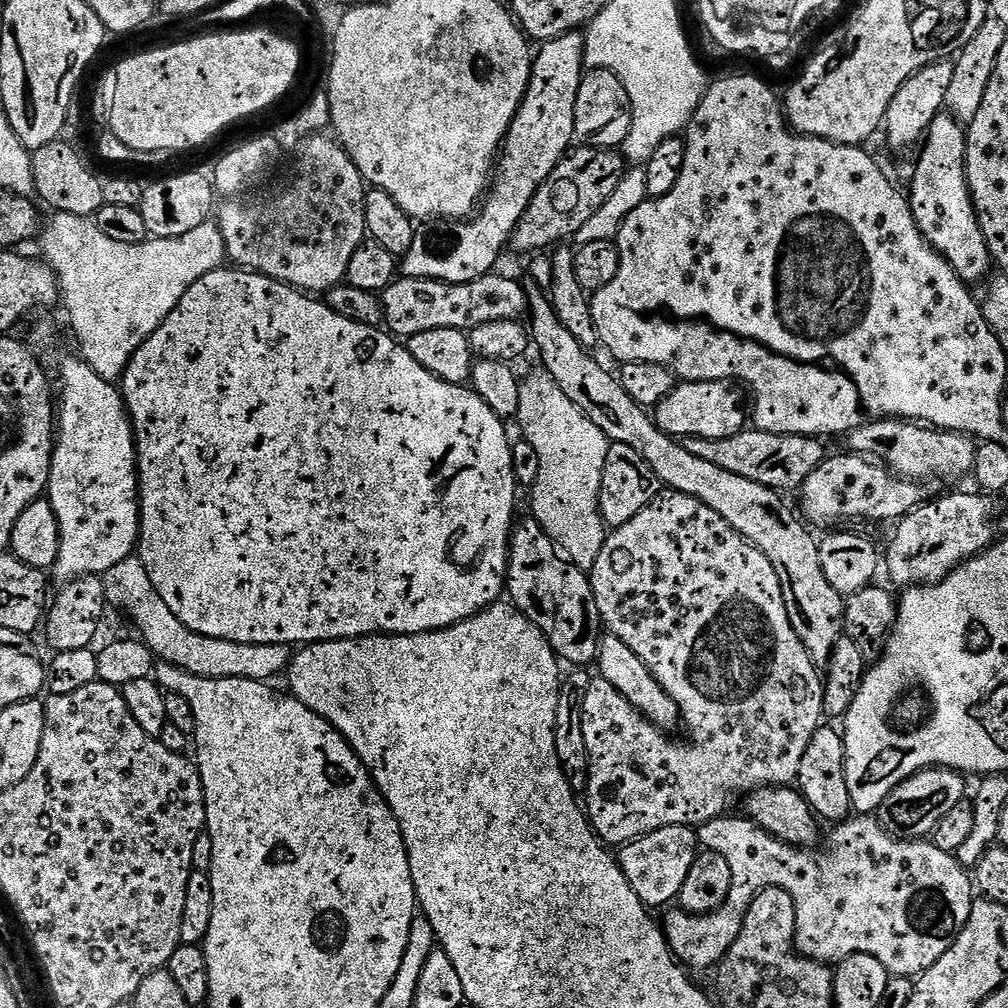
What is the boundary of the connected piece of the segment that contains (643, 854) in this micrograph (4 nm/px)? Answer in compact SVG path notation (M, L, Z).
M689 825L660 827L650 835L640 836L619 849L620 869L645 905L649 908L662 906L679 897L682 882L696 861L699 846L697 831Z

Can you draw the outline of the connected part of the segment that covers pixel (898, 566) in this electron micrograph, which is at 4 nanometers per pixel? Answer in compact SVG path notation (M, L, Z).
M958 492L948 494L934 502L927 501L899 519L895 525L896 532L888 544L886 554L884 553L884 568L885 570L887 568L889 576L900 584L899 586L927 586L940 583L957 565L979 555L993 543L996 536L993 523L992 526L990 524L994 512L994 504L991 501L993 499L989 495L975 493Z

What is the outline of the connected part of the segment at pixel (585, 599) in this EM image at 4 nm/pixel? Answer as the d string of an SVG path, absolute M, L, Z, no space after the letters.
M527 518L515 525L512 529L508 546L508 575L506 577L506 592L511 603L524 613L524 617L550 642L561 661L569 660L572 666L588 666L595 661L596 651L600 649L602 635L602 621L596 599L592 593L591 579L586 575L585 569L576 567L558 551L556 543L542 530L542 526L535 518Z

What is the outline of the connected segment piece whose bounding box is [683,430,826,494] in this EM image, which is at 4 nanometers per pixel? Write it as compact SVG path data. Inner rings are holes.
M745 430L721 440L688 438L683 441L690 454L698 454L698 458L706 458L706 462L730 470L730 474L750 478L750 482L758 482L784 494L788 494L791 488L799 489L807 476L825 460L826 451L820 444L823 443L819 439L810 436L783 436L759 430Z

